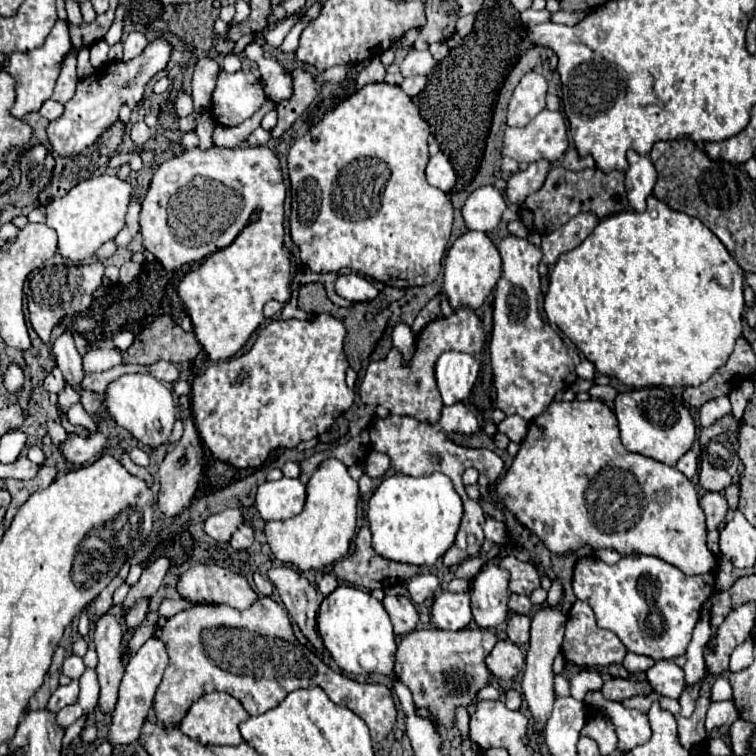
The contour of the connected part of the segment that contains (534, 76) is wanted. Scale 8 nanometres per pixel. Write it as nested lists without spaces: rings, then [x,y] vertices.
[[[526,72],[508,104],[508,126],[526,126],[530,118],[546,108],[546,80],[538,72]]]

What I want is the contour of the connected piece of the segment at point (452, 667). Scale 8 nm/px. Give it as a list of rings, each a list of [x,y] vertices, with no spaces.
[[[418,628],[412,630],[410,634],[402,636],[394,660],[394,674],[398,680],[402,680],[412,696],[414,704],[418,708],[426,708],[432,716],[436,716],[442,724],[452,726],[454,724],[454,706],[468,706],[474,694],[488,684],[488,668],[486,668],[486,654],[494,648],[494,642],[498,642],[498,636],[492,634],[490,630],[480,630],[480,628],[464,628],[456,632],[446,632],[446,630],[432,630],[432,628]]]

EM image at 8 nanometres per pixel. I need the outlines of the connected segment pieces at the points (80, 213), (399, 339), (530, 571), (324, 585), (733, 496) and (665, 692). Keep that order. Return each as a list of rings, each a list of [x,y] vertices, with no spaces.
[[[100,174],[76,184],[66,196],[58,200],[50,200],[46,204],[46,224],[58,234],[58,252],[78,264],[90,258],[104,242],[114,240],[114,236],[122,230],[126,210],[132,198],[134,186],[128,180],[120,180],[118,176]]]
[[[396,324],[396,326],[394,326],[392,342],[394,342],[394,346],[396,346],[406,358],[410,358],[412,350],[414,350],[414,334],[412,334],[412,330],[410,330],[406,324]]]
[[[506,556],[500,560],[498,566],[510,572],[508,590],[514,594],[530,594],[540,586],[540,576],[530,562],[520,562],[514,556]]]
[[[324,574],[322,580],[318,582],[318,590],[320,590],[324,596],[328,596],[336,586],[338,586],[338,582],[336,582],[336,576],[334,576],[334,574]]]
[[[734,482],[728,490],[726,490],[726,500],[728,504],[728,512],[726,518],[722,524],[726,524],[729,520],[732,519],[734,514],[734,510],[738,508],[738,496],[740,496],[740,488],[738,488],[738,484]]]
[[[658,660],[648,672],[648,682],[654,692],[668,698],[678,698],[684,690],[684,670],[674,660]]]

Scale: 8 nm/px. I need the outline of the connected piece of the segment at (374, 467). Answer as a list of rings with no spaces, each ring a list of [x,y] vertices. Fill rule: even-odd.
[[[372,450],[364,462],[364,472],[376,480],[376,478],[384,478],[388,470],[390,470],[390,458],[382,452]]]

